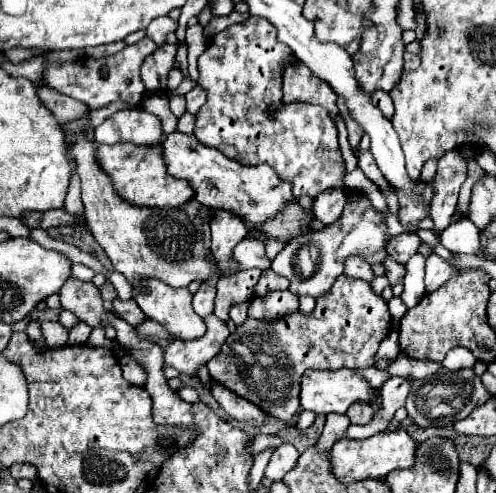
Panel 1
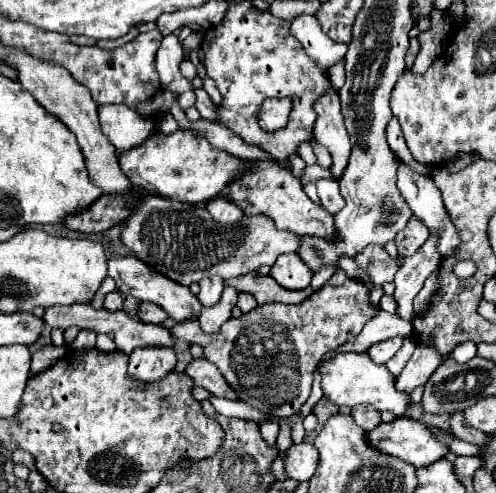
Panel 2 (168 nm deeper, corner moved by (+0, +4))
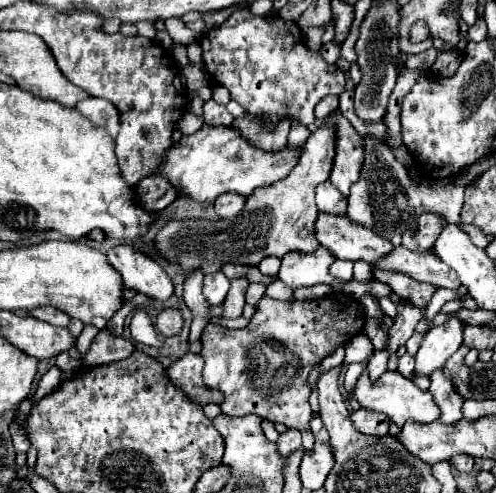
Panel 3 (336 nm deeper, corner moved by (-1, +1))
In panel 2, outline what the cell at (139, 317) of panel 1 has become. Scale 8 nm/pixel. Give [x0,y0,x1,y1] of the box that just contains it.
[136,302,168,324]

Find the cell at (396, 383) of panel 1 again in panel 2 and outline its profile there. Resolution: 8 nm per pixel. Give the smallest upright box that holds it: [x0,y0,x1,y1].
[396,346,442,394]

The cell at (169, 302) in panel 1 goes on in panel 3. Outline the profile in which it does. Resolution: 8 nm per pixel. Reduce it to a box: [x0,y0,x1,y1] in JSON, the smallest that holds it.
[107,243,173,301]

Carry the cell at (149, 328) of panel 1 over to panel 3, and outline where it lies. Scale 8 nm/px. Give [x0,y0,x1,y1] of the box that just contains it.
[201,293,365,431]

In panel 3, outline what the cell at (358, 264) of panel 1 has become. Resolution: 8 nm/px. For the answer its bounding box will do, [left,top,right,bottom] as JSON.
[377,247,461,289]

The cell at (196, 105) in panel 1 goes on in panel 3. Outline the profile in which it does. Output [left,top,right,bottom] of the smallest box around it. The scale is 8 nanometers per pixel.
[203,99,235,127]

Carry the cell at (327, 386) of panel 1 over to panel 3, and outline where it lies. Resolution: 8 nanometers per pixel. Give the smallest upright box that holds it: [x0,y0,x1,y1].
[355,371,439,427]

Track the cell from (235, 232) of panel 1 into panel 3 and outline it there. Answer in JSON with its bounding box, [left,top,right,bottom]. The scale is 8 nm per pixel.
[215,193,247,219]

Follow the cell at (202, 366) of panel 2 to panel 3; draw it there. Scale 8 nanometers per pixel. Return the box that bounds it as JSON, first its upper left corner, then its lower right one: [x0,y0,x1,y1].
[167,353,223,405]

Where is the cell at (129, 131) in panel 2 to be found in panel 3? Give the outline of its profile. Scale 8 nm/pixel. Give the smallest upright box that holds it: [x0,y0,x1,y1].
[75,97,119,137]

